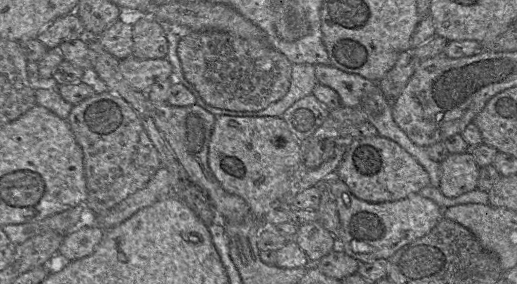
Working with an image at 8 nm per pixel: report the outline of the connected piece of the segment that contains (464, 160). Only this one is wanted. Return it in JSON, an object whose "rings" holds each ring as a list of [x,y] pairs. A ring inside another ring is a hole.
{"rings":[[[471,151],[449,154],[440,165],[439,189],[446,197],[455,198],[477,189],[480,167]]]}

